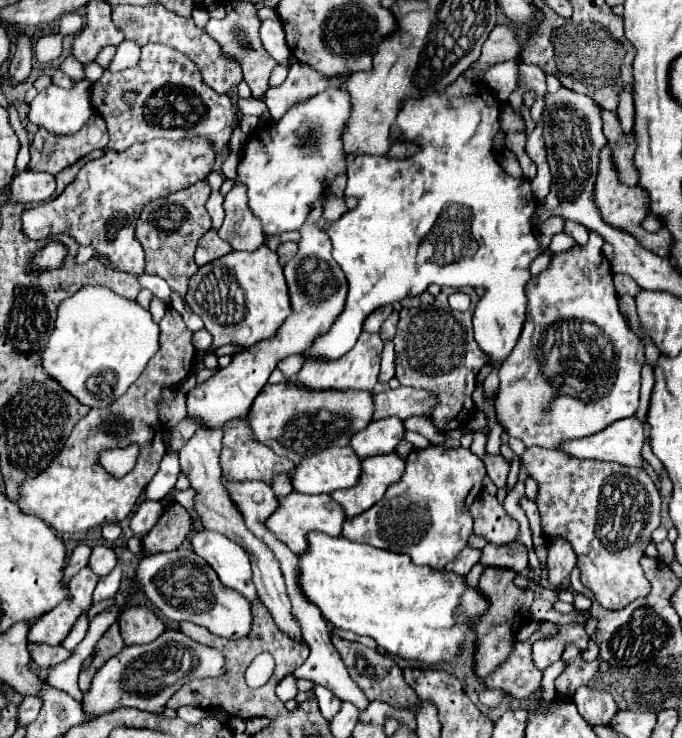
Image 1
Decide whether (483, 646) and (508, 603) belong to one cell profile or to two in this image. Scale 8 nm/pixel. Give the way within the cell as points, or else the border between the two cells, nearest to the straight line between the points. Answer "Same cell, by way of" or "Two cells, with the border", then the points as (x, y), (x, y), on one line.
Same cell, by way of (510, 620)

